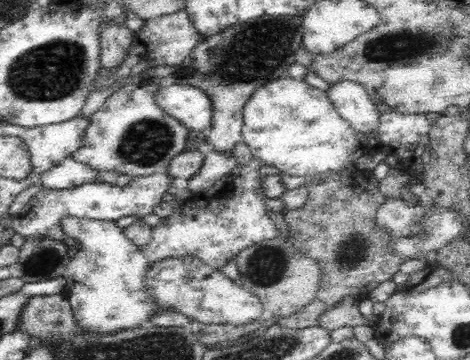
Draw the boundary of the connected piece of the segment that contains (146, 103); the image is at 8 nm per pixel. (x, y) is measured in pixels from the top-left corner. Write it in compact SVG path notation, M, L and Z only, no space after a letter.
M144 80L138 86L125 84L116 92L113 92L100 106L100 110L88 120L89 123L85 130L82 147L73 152L71 156L94 167L96 172L118 171L130 178L166 173L172 158L186 150L186 138L188 138L190 129L160 107L158 101L156 101L156 92L160 88L160 84L152 84Z

